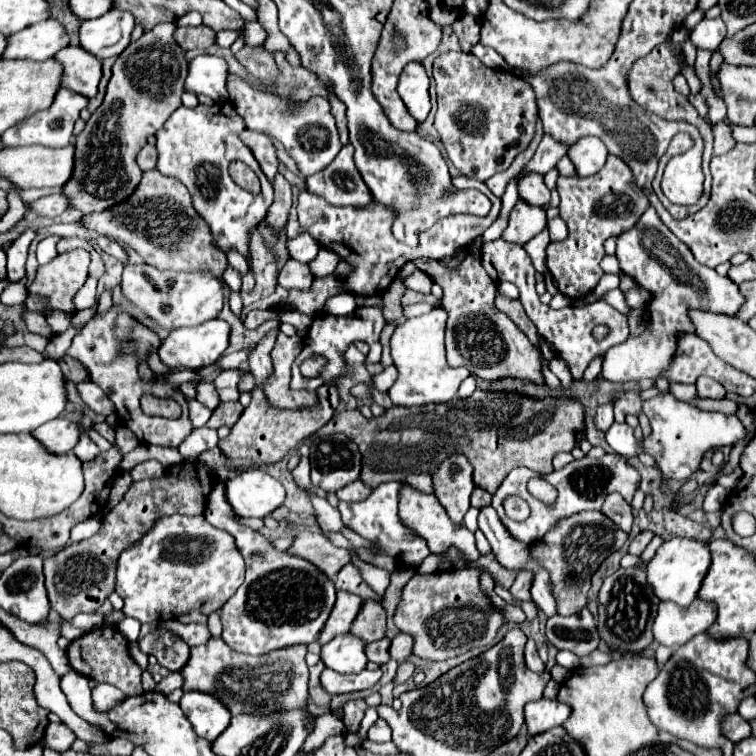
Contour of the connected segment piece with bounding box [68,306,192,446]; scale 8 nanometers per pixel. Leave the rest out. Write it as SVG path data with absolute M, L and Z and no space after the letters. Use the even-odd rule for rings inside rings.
M112 306L104 314L96 312L92 316L92 320L88 320L86 328L82 328L82 332L74 336L68 354L74 356L76 360L80 360L90 370L92 382L96 382L108 394L108 398L116 406L118 416L124 420L124 426L128 426L142 444L180 446L192 432L192 424L188 418L188 400L178 390L178 386L166 382L162 374L154 374L148 382L144 382L138 372L140 360L148 360L150 352L158 352L160 342L162 342L162 338L158 338L152 330L148 330L138 320L134 320L126 310ZM144 392L156 394L158 397L173 398L182 406L182 410L184 410L182 416L178 420L146 416L140 410L140 396Z

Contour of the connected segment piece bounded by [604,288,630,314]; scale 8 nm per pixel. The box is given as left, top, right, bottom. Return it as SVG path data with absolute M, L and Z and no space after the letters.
M610 290L606 296L604 296L604 300L610 304L610 306L614 306L614 308L618 308L622 314L628 314L630 312L630 308L626 306L626 302L624 302L624 294L622 294L622 290Z

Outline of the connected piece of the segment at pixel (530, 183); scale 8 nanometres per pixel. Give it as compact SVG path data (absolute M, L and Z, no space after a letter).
M528 174L518 182L520 200L528 202L530 206L544 206L550 202L550 190L544 184L540 174Z

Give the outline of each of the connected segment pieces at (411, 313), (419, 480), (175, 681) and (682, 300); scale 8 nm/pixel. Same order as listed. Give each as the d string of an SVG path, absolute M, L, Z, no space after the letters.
M412 304L412 306L402 306L402 314L406 320L410 318L416 318L416 316L422 316L422 314L428 314L434 306L432 304Z
M410 474L404 482L408 482L412 488L416 488L424 494L432 492L432 478L428 474Z
M172 672L161 681L162 683L158 685L157 690L167 694L173 692L176 688L180 688L183 685L184 679L179 672Z
M652 206L644 212L644 216L632 230L618 236L616 246L620 270L634 278L640 288L648 290L652 294L652 300L646 308L646 330L640 336L630 336L626 342L612 346L604 354L602 376L610 382L638 382L642 378L660 378L662 372L668 370L676 354L678 334L696 334L688 310L706 310L736 316L740 306L744 304L744 296L740 294L738 284L734 284L728 276L720 276L716 270L696 262L690 248L668 230L668 226L658 218L656 210L652 210Z

